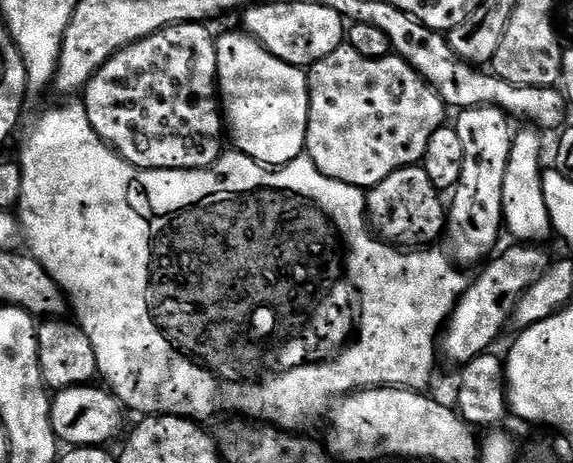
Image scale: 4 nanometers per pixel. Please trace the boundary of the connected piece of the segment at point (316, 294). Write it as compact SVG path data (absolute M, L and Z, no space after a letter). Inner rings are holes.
M82 102L75 104L63 104L60 108L51 108L35 125L31 128L31 133L27 136L27 141L23 144L23 153L17 157L21 174L21 198L17 205L17 215L21 225L22 235L25 237L25 244L28 244L30 255L43 269L57 282L63 289L64 296L67 297L70 307L75 308L74 319L77 321L84 334L89 338L93 346L93 354L97 358L99 367L98 375L103 376L102 383L106 385L112 396L119 399L119 403L124 409L135 412L143 412L144 417L148 416L185 416L194 418L196 421L203 422L206 416L215 416L218 412L223 414L238 414L243 418L250 418L256 422L266 422L274 427L284 430L299 430L303 424L303 416L315 416L318 412L326 413L329 405L336 398L342 398L350 393L360 391L364 388L381 388L384 386L394 386L397 388L409 388L412 390L426 389L426 384L430 382L431 375L435 372L435 356L437 360L437 341L441 333L451 318L451 312L457 306L459 297L467 291L469 283L468 277L463 277L460 269L446 251L443 252L439 246L424 246L418 250L400 250L394 244L388 244L386 240L379 239L371 230L367 223L367 197L364 189L357 186L349 186L345 182L337 182L321 170L307 155L297 157L293 162L284 164L282 168L268 168L265 164L258 164L253 158L246 156L244 152L238 150L224 151L215 164L210 164L207 168L197 170L149 170L148 168L138 168L133 166L125 158L121 158L115 149L107 145L93 130L89 122L87 107Z

